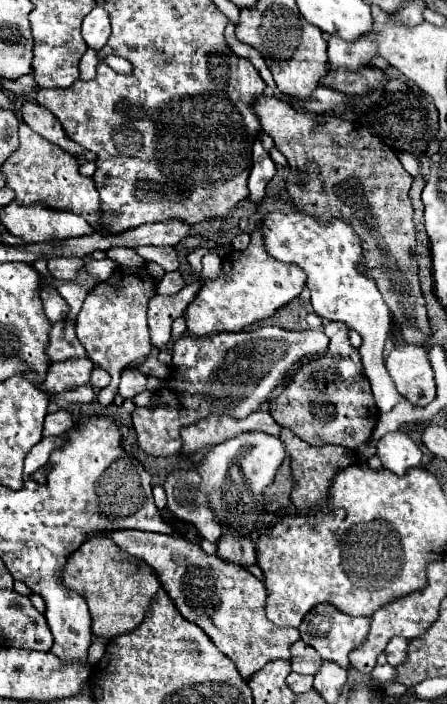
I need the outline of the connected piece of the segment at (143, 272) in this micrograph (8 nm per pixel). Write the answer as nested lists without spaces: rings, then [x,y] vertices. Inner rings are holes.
[[[146,263],[138,267],[120,267],[114,275],[88,293],[76,319],[76,335],[84,345],[88,359],[110,373],[110,384],[97,395],[102,406],[113,403],[120,382],[120,373],[134,363],[134,359],[152,351],[146,315],[152,295],[156,295],[156,281],[150,275]],[[114,282],[114,283],[109,283]]]

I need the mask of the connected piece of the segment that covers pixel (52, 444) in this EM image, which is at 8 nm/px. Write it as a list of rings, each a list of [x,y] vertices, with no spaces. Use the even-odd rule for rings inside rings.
[[[44,437],[44,441],[40,441],[38,445],[34,445],[30,449],[30,453],[26,455],[24,461],[24,473],[32,475],[34,471],[38,471],[40,467],[44,467],[52,455],[54,449],[60,449],[64,445],[64,437]]]

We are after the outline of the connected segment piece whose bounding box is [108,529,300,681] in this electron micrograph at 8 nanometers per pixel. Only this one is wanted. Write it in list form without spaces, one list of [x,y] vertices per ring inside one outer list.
[[[116,531],[108,535],[126,553],[144,559],[162,583],[162,589],[174,601],[186,621],[196,623],[222,651],[230,657],[238,673],[248,681],[258,669],[274,659],[290,659],[290,647],[300,639],[294,627],[278,627],[266,617],[266,587],[246,569],[226,563],[216,555],[208,555],[198,543],[184,537],[146,533],[146,531]]]

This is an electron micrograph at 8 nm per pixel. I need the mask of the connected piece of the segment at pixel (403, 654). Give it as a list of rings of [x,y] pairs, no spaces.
[[[404,639],[404,641],[392,641],[392,643],[394,643],[394,649],[390,653],[390,665],[396,667],[396,665],[404,663],[408,657],[408,641]]]

